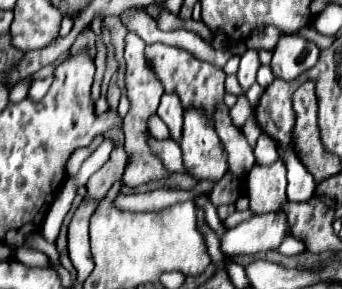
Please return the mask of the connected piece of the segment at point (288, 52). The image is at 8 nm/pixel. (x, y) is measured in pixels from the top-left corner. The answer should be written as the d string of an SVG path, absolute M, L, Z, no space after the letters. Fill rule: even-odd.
M282 35L272 51L272 73L284 81L296 79L300 73L316 65L320 49L298 35Z

